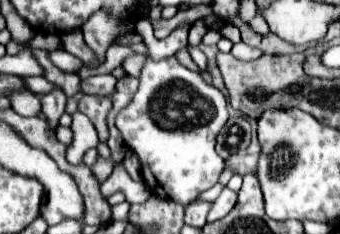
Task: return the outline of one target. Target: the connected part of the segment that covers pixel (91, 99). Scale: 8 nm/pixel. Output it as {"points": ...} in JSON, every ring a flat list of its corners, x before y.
{"points":[[84,96,80,102,78,102,78,110,82,114,86,114,92,124,96,126,98,130,98,138,100,142,106,142,108,140,108,126,106,126,106,116,112,108,112,100,106,98,106,96]]}

